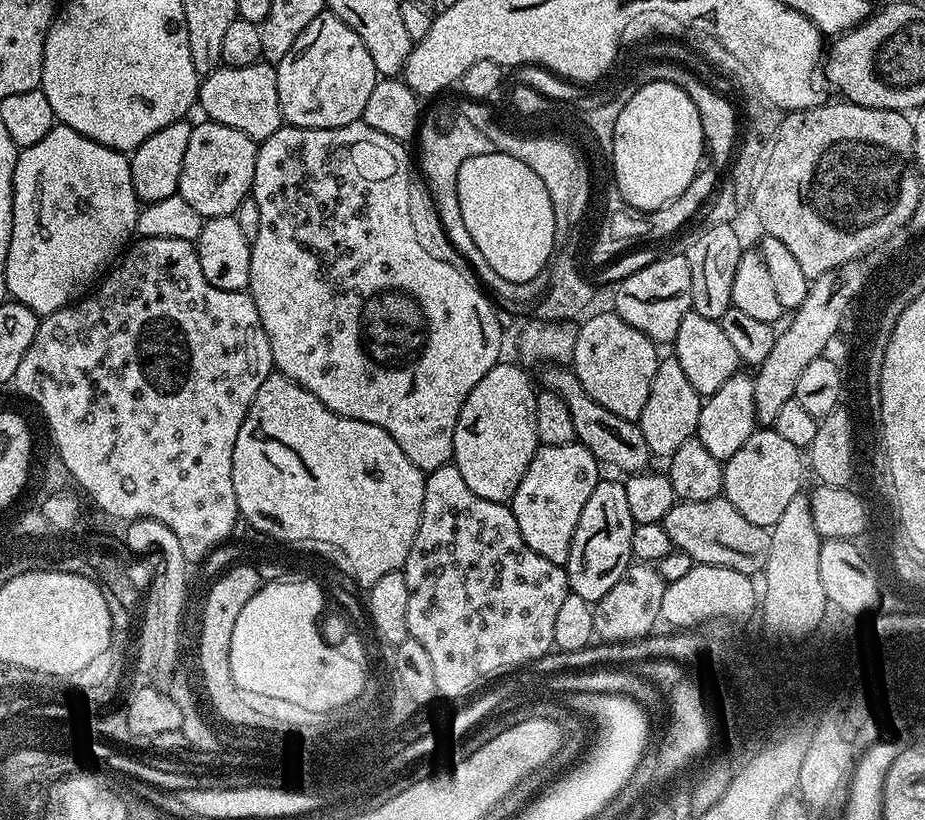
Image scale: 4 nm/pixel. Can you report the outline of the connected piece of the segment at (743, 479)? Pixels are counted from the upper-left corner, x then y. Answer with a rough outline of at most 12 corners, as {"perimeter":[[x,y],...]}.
{"perimeter":[[775,427],[723,461],[723,496],[771,529],[801,495],[806,456]]}

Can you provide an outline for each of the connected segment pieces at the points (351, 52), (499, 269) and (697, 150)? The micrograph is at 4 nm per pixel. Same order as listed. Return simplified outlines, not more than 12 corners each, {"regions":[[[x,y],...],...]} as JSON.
{"regions":[[[327,10],[275,65],[280,115],[337,128],[378,79],[362,38]],[[498,151],[466,158],[457,198],[499,277],[530,282],[558,240],[542,178]],[[671,80],[641,83],[614,127],[615,191],[668,204],[705,155]]]}

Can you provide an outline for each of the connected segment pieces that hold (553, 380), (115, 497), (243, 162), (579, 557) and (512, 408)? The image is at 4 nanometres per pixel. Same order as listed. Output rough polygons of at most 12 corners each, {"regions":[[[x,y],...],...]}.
{"regions":[[[568,366],[543,391],[570,410],[576,440],[601,465],[640,474],[653,463],[639,423],[598,406]],[[140,238],[14,387],[81,493],[196,562],[273,370],[251,292]],[[197,123],[178,195],[205,218],[249,199],[258,144]],[[601,478],[566,567],[595,602],[633,563],[636,525],[623,483]],[[501,362],[470,390],[452,460],[511,501],[538,447],[537,389]]]}

